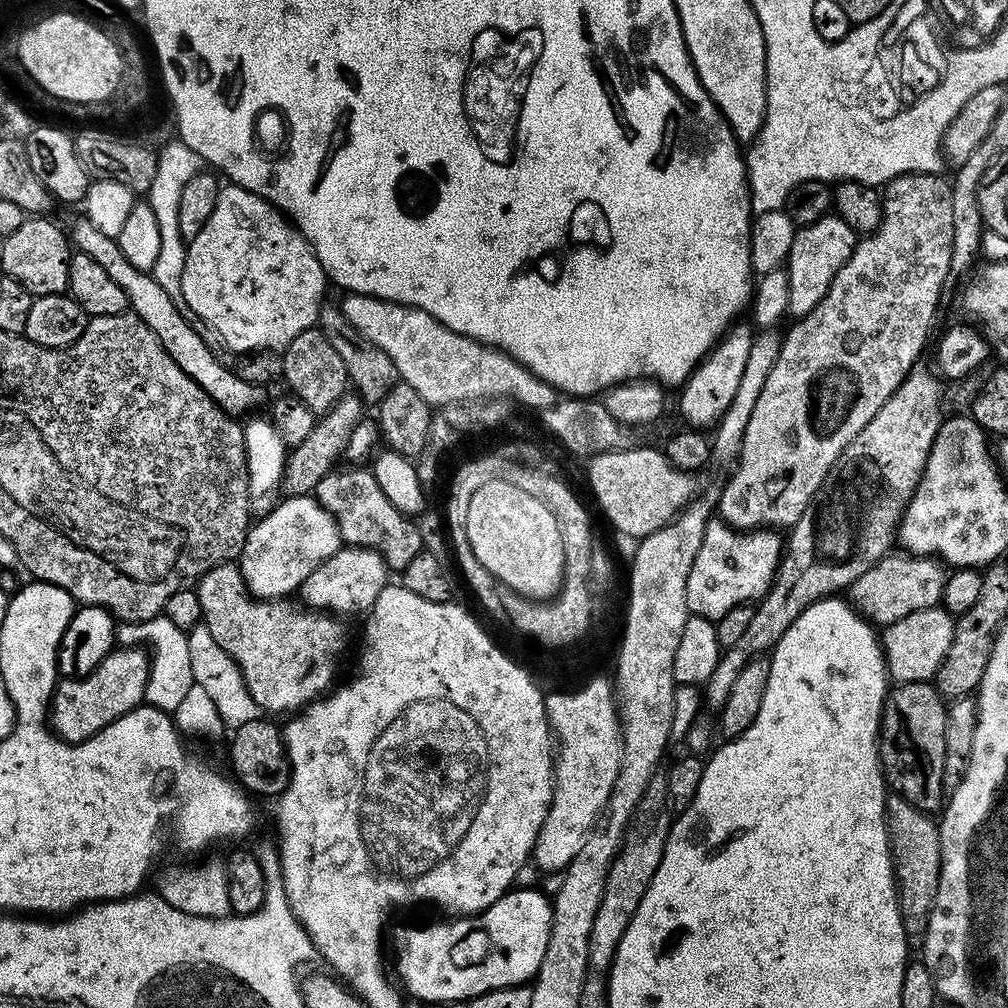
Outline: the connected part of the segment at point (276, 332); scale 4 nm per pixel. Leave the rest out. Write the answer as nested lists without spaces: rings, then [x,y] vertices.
[[[234,183],[221,187],[218,194],[218,206],[214,206],[214,214],[210,214],[206,226],[202,226],[202,230],[198,230],[198,238],[187,241],[187,246],[186,266],[182,270],[182,298],[186,298],[188,312],[192,316],[202,318],[202,322],[206,322],[211,328],[218,330],[224,347],[229,353],[232,351],[232,354],[239,354],[259,348],[283,350],[290,342],[294,342],[294,338],[298,338],[298,334],[302,334],[302,330],[313,327],[319,321],[320,309],[326,300],[324,297],[324,284],[326,285],[324,267],[318,262],[314,250],[306,242],[304,235],[289,223],[280,209],[273,208],[268,201],[263,200],[258,194],[245,188],[239,188]]]

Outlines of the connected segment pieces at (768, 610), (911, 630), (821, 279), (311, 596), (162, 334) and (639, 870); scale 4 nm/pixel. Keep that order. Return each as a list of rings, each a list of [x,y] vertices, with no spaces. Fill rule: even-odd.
[[[917,366],[912,369],[910,375],[894,390],[894,394],[870,418],[866,426],[862,426],[862,434],[842,450],[838,462],[830,470],[830,474],[824,479],[824,485],[818,490],[815,500],[798,518],[798,522],[792,525],[786,536],[786,543],[782,548],[780,565],[776,571],[770,590],[754,607],[754,618],[750,627],[742,634],[738,646],[730,646],[723,649],[720,654],[718,666],[714,666],[714,674],[710,674],[706,685],[706,704],[712,710],[718,710],[730,698],[730,690],[738,679],[738,674],[756,656],[771,653],[772,649],[798,622],[798,618],[808,609],[810,605],[819,600],[827,600],[835,597],[843,590],[851,589],[853,582],[862,578],[870,566],[878,563],[882,557],[893,551],[898,540],[898,529],[900,519],[908,508],[910,498],[918,486],[918,482],[924,473],[924,467],[928,461],[928,455],[932,449],[932,443],[936,441],[936,435],[942,423],[940,416],[940,403],[944,400],[944,388],[941,377],[935,371],[923,372],[923,367]]]
[[[943,606],[914,610],[914,614],[906,614],[906,618],[887,625],[882,632],[882,647],[889,677],[896,684],[935,681],[936,671],[950,650],[950,642],[954,642],[955,629],[953,613]]]
[[[835,214],[823,216],[810,226],[797,228],[794,246],[790,246],[790,254],[786,271],[790,278],[790,302],[789,313],[799,318],[810,314],[822,298],[826,298],[826,290],[830,290],[830,282],[834,282],[834,274],[842,270],[844,263],[854,254],[858,237],[842,218]]]
[[[342,546],[298,590],[298,596],[309,609],[333,614],[344,612],[367,613],[382,594],[382,590],[389,583],[390,569],[388,563],[377,554],[373,548],[354,548]]]
[[[80,218],[80,221],[70,228],[70,240],[75,251],[94,258],[94,262],[98,262],[98,266],[102,266],[102,270],[106,270],[106,274],[110,274],[110,278],[114,278],[114,282],[118,282],[122,290],[126,290],[130,311],[138,318],[142,318],[142,322],[146,322],[150,330],[154,330],[154,338],[162,342],[166,354],[170,354],[170,358],[174,358],[174,362],[182,366],[184,373],[194,378],[194,382],[198,382],[198,386],[202,386],[206,394],[210,394],[212,401],[223,412],[233,418],[244,418],[249,415],[247,412],[263,398],[265,389],[259,384],[242,382],[242,378],[238,378],[229,365],[227,368],[220,361],[221,357],[212,351],[211,346],[202,342],[202,338],[198,338],[191,319],[178,310],[174,298],[170,298],[170,294],[166,294],[166,290],[158,286],[152,273],[138,270],[138,266],[133,266],[126,259],[126,254],[122,254],[122,246],[117,237],[102,234],[102,230],[94,226],[94,222],[90,222],[87,218]]]
[[[657,774],[646,786],[624,832],[620,853],[610,866],[610,874],[606,874],[602,902],[598,902],[598,914],[594,914],[594,926],[590,926],[588,967],[593,973],[604,974],[611,968],[618,942],[622,934],[626,934],[626,926],[630,926],[642,902],[642,894],[646,894],[650,882],[654,882],[654,870],[658,870],[658,862],[662,862],[673,819],[668,803],[668,785],[663,775]]]

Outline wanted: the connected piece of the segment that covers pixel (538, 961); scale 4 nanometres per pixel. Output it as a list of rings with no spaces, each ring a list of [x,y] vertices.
[[[519,888],[505,892],[498,902],[475,916],[440,918],[444,920],[425,928],[402,929],[396,940],[396,972],[400,975],[403,991],[416,1000],[448,1006],[454,1000],[468,1000],[471,996],[481,996],[499,988],[527,985],[542,966],[542,954],[546,954],[552,925],[552,902],[547,895],[544,897],[532,888]]]

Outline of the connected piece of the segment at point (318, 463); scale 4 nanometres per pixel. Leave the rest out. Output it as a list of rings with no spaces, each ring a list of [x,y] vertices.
[[[345,394],[330,411],[317,419],[310,435],[287,453],[284,479],[280,482],[280,492],[285,497],[311,496],[315,493],[318,482],[322,482],[322,478],[326,478],[326,474],[333,472],[341,463],[339,460],[344,456],[344,448],[348,444],[350,434],[356,429],[357,424],[365,419],[364,408],[365,401],[361,400],[359,395]]]

